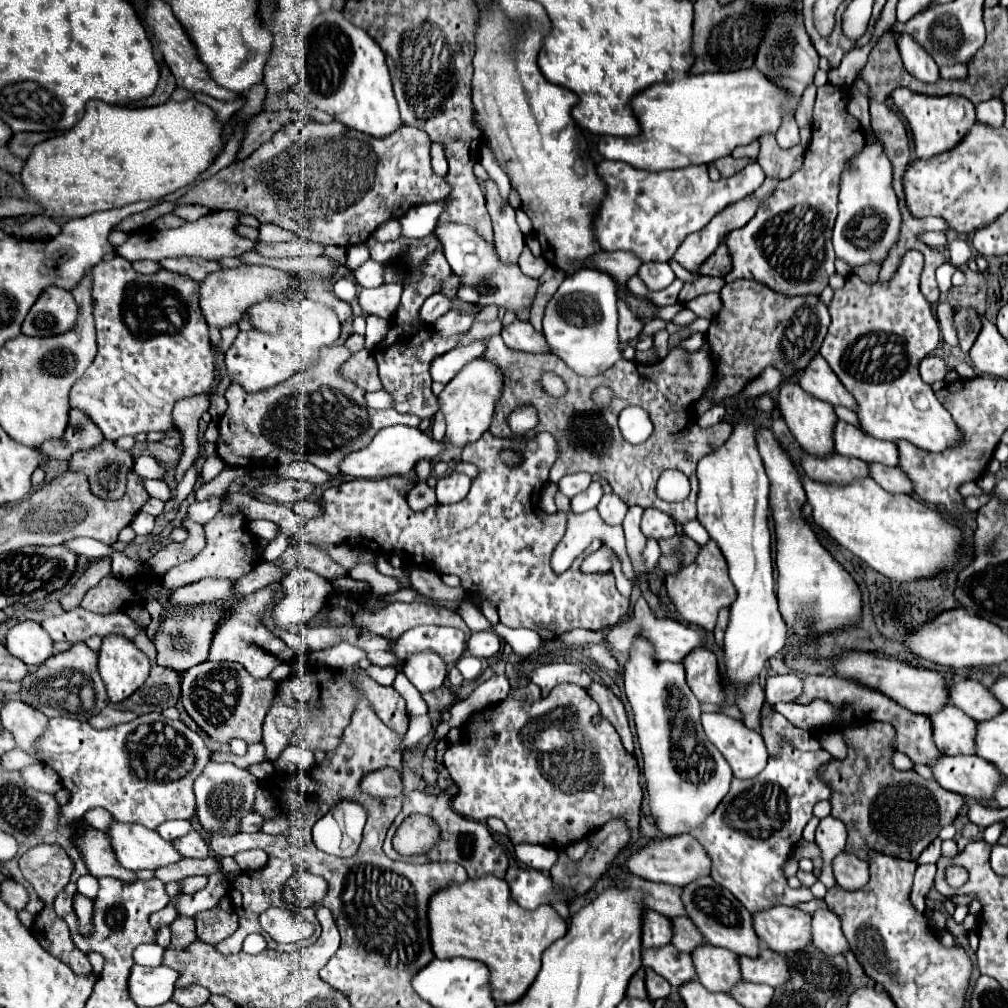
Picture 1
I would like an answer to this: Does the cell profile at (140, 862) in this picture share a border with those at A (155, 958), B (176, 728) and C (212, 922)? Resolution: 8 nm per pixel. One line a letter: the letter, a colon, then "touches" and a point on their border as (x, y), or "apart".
A: apart
B: touches (134, 823)
C: apart

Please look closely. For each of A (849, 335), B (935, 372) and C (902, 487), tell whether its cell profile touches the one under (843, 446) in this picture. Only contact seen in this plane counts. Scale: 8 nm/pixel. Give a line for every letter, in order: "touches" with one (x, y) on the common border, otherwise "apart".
A: touches (876, 437)
B: apart
C: touches (882, 463)

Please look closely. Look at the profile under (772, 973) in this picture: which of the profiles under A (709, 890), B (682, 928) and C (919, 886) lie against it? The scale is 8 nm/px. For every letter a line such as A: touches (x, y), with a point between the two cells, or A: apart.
A: touches (752, 956)
B: apart
C: apart

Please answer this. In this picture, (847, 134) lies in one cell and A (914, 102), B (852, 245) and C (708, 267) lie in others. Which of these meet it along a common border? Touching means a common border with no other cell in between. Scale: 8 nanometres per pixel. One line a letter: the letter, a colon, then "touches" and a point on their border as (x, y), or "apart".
A: apart
B: touches (838, 198)
C: touches (729, 257)

